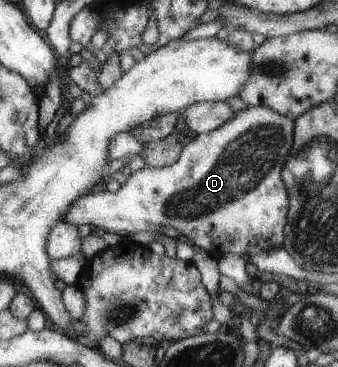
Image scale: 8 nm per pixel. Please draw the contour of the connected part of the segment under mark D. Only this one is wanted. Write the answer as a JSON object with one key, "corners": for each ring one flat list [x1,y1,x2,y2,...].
{"corners":[[253,106,248,107,245,110,237,110,237,113,227,121,210,132,196,135,195,138,189,140,186,146,181,150,180,156,175,163,162,168,143,167,133,171,131,175,125,177,126,181,121,184,121,188,116,193,111,192,98,192,94,194,92,191,85,195,79,196,79,199,75,199,71,203,69,209,65,209,65,215,63,215,63,221,65,223,73,223,75,227,80,225,92,225,97,226,100,229,109,231,109,233,116,233,122,236,129,235,131,233,141,233,141,231,149,231,159,229,159,227,173,227,177,229,180,235,180,239,191,244,197,250,207,251,214,257,219,258,224,255,238,255,246,262,251,262,251,259,255,255,261,255,261,251,269,253,269,251,277,251,279,247,283,247,284,229,287,223,287,214,289,209,289,197,285,182,283,181,281,170,286,163,287,156,289,155,292,141,294,136,294,120,277,113,269,109,269,107]]}

